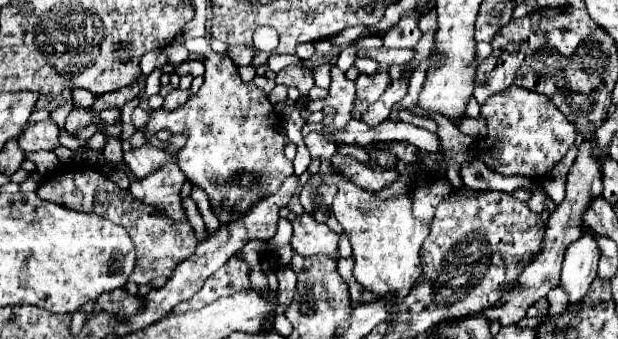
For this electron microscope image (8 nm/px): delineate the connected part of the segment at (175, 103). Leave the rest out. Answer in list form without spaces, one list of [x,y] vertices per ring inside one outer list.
[[[175,89],[173,93],[169,93],[169,95],[165,97],[163,109],[165,109],[165,111],[173,111],[173,109],[177,109],[177,107],[185,105],[185,103],[187,103],[187,99],[189,99],[189,91],[181,91],[181,89]]]

